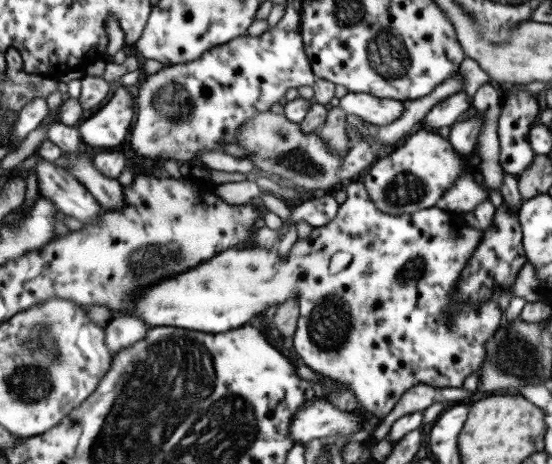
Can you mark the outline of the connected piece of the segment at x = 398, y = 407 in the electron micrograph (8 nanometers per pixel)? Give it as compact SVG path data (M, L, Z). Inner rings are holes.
M418 383L412 388L407 388L400 395L392 410L380 422L374 424L374 430L366 439L366 443L371 444L382 440L388 433L392 423L404 415L422 412L434 402L442 402L447 406L451 403L460 402L464 398L470 398L470 396L472 396L472 393L462 387L438 388Z

